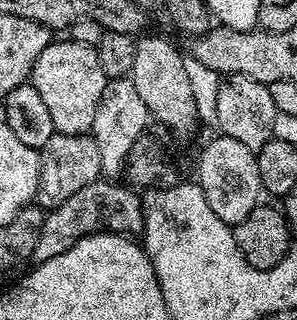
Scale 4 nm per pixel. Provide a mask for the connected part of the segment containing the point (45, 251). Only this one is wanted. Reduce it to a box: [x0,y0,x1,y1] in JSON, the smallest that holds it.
[38,177,143,262]

